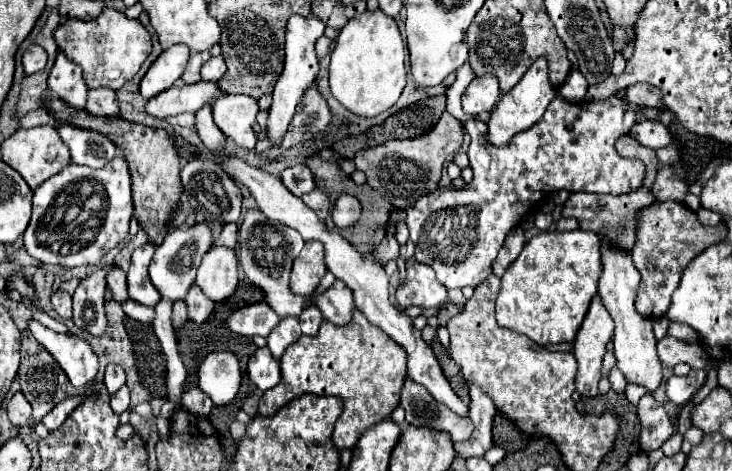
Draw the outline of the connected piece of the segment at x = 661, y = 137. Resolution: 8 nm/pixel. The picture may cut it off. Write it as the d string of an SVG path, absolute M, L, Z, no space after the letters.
M643 120L643 122L637 122L631 132L629 132L637 142L641 142L643 146L647 148L663 148L671 142L671 136L667 132L667 128L661 124L661 122L653 122L653 120Z

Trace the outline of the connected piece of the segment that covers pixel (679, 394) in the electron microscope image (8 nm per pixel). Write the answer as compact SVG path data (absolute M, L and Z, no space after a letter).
M691 370L683 378L671 376L665 386L669 402L673 402L675 406L683 406L703 386L703 382L705 382L705 370Z

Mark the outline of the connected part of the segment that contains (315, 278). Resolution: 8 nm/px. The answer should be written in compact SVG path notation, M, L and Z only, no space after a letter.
M305 242L305 248L293 262L291 292L299 296L311 296L325 272L323 246L319 242Z

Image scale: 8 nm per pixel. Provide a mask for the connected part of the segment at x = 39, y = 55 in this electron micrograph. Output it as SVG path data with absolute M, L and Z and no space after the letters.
M31 44L31 46L25 50L21 62L23 62L23 70L25 70L25 74L35 74L35 72L39 72L39 70L45 68L47 52L45 52L41 46Z

